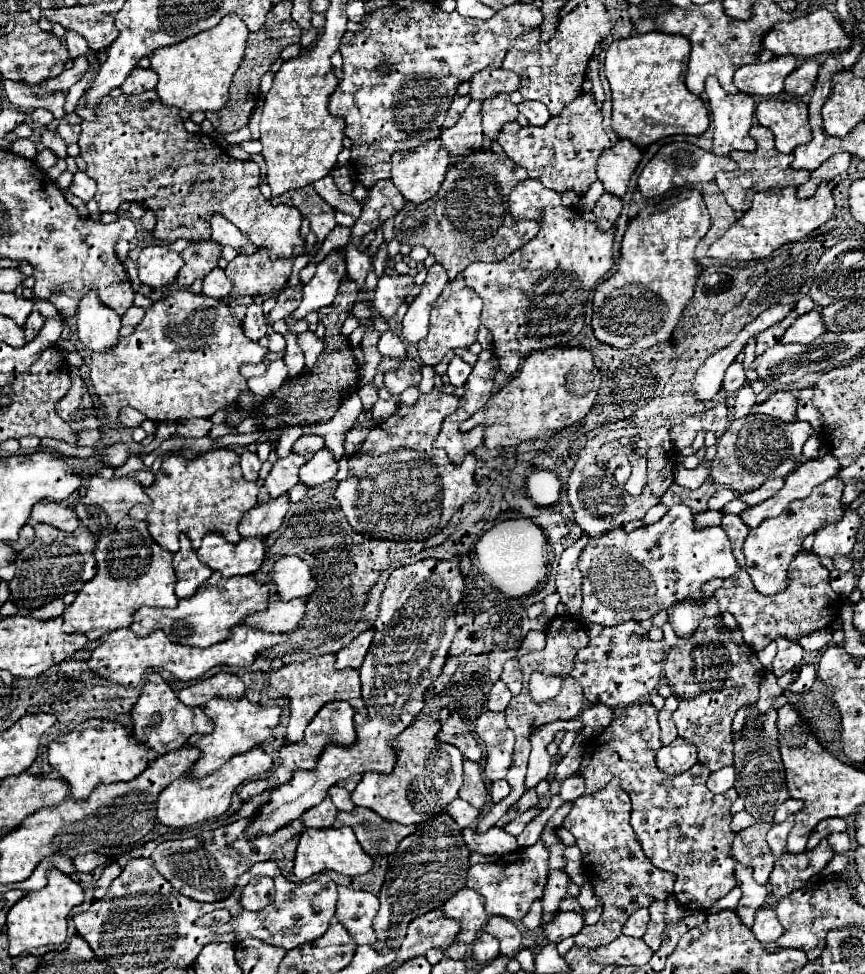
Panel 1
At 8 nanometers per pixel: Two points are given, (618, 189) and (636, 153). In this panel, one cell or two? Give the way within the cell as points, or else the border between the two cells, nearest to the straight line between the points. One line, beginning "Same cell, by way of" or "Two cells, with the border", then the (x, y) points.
Same cell, by way of (618, 170)

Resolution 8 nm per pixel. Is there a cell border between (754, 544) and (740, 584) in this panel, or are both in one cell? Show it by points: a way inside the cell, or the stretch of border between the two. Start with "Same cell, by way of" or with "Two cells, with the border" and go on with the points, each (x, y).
Two cells, with the border (751, 529), (742, 544), (747, 573), (760, 594), (771, 596), (779, 593)

